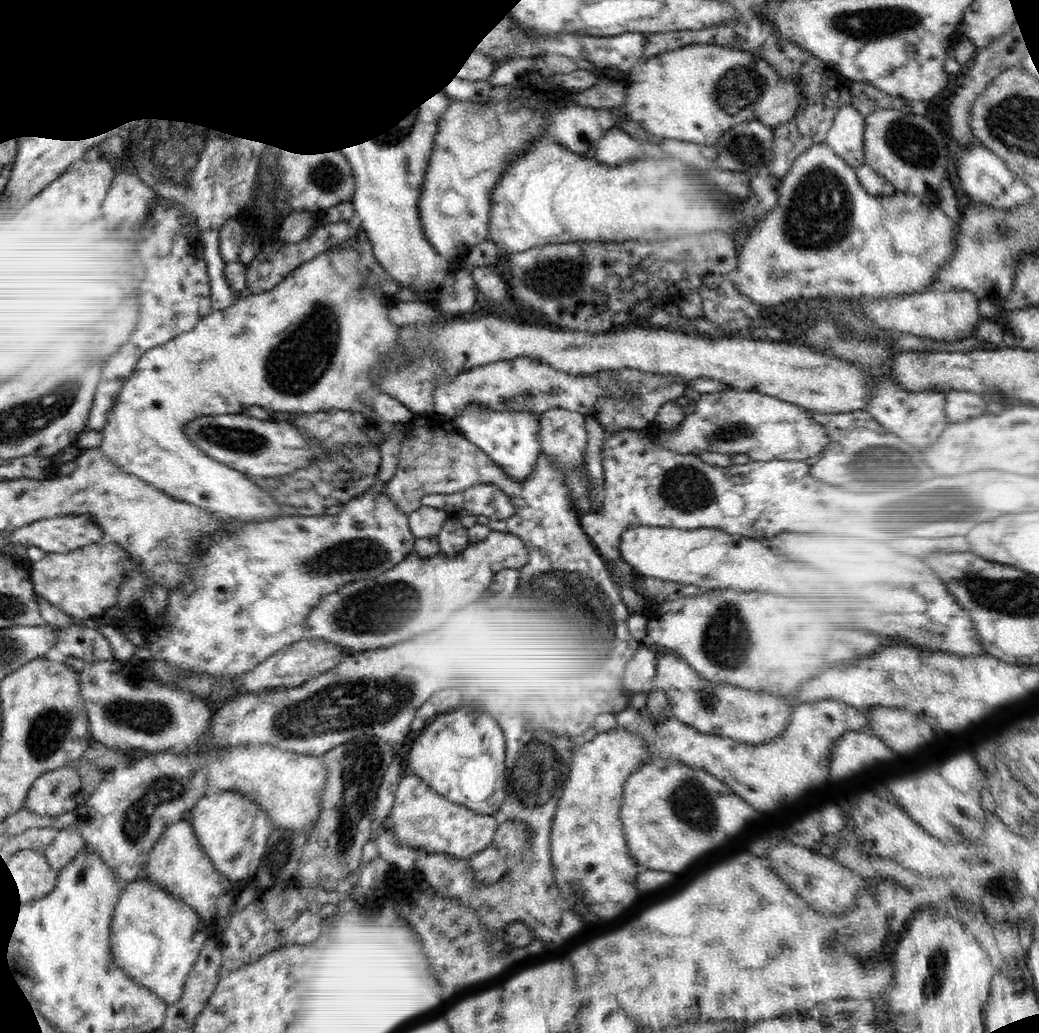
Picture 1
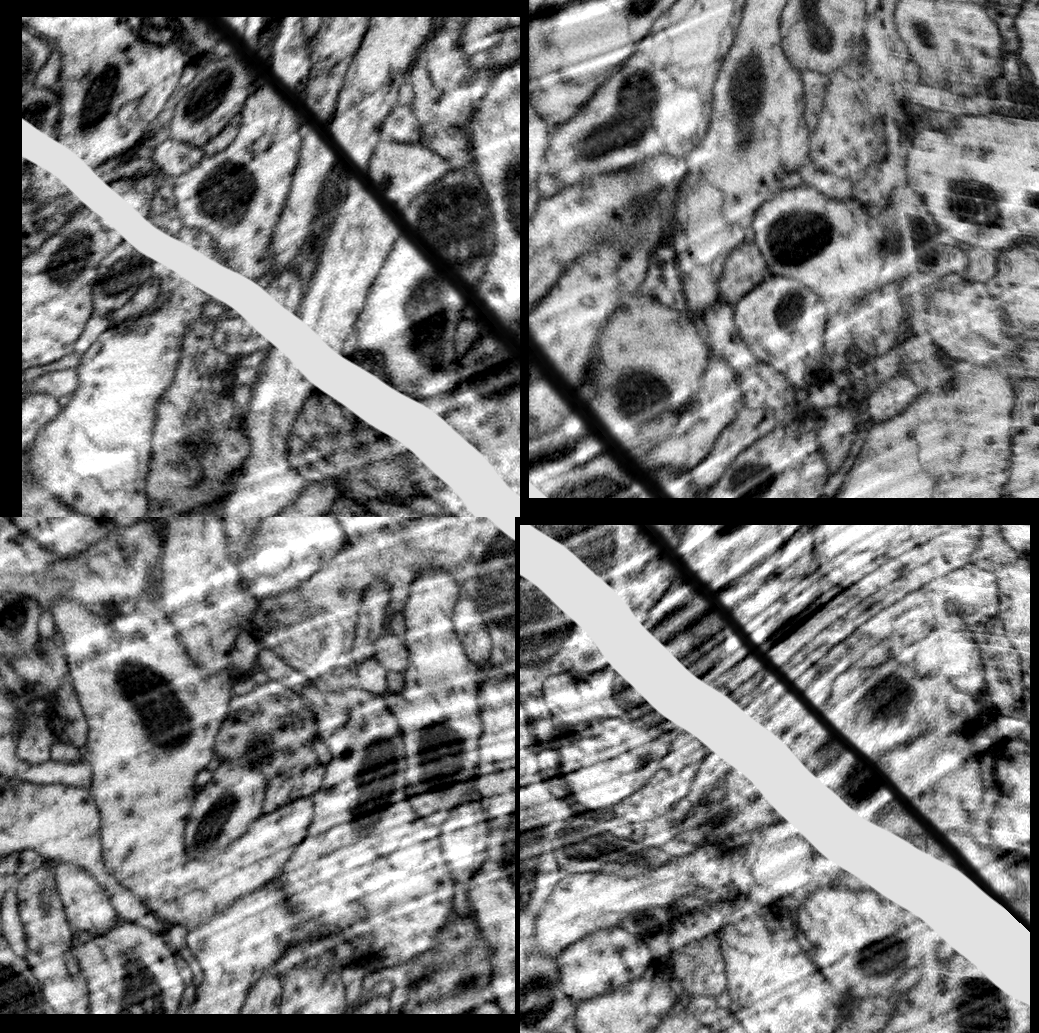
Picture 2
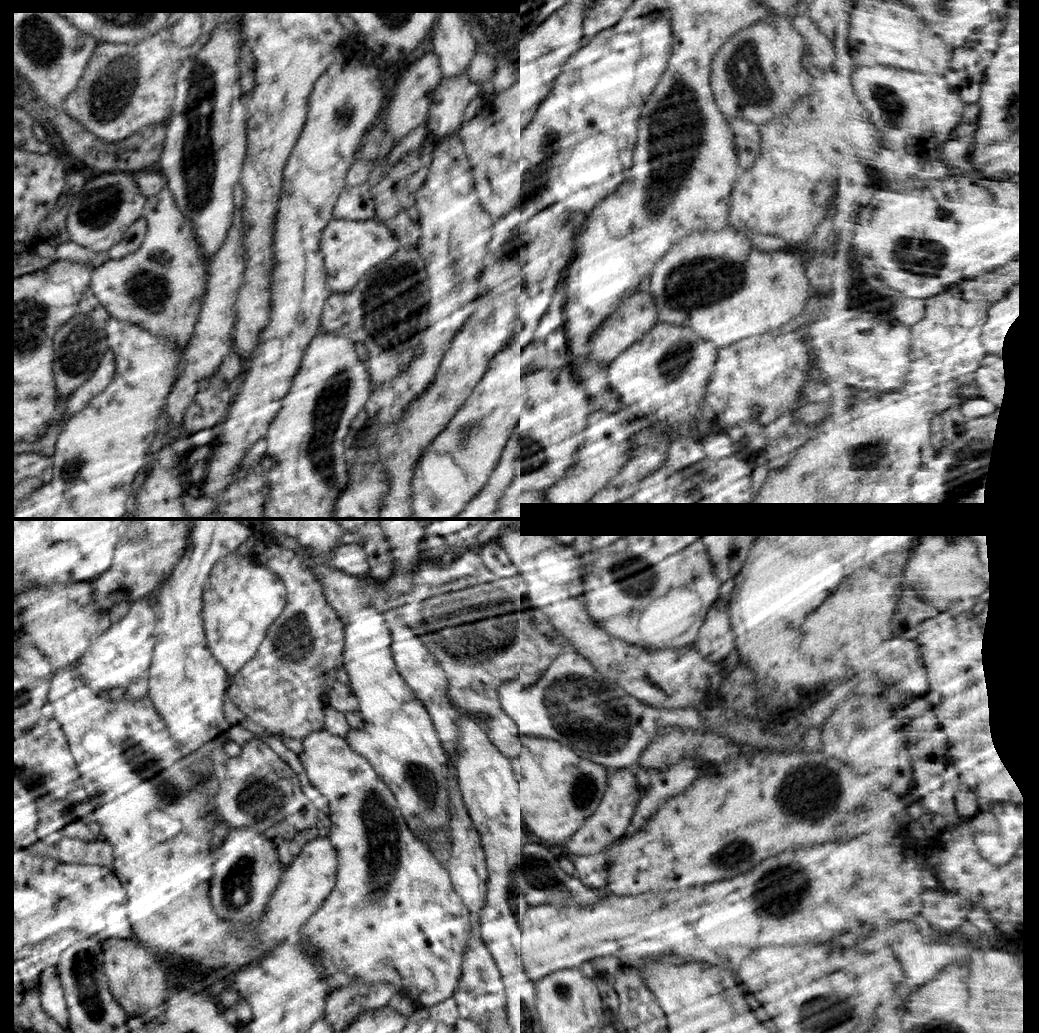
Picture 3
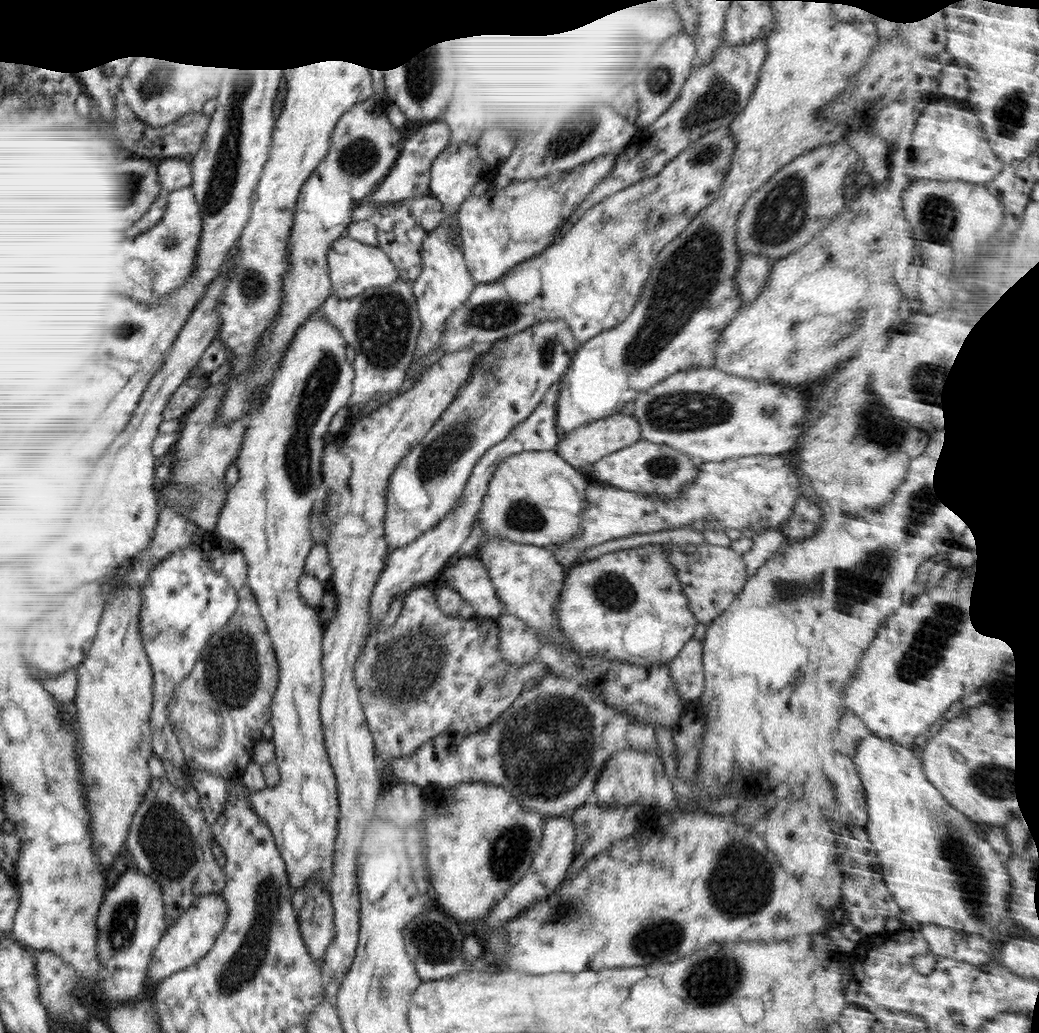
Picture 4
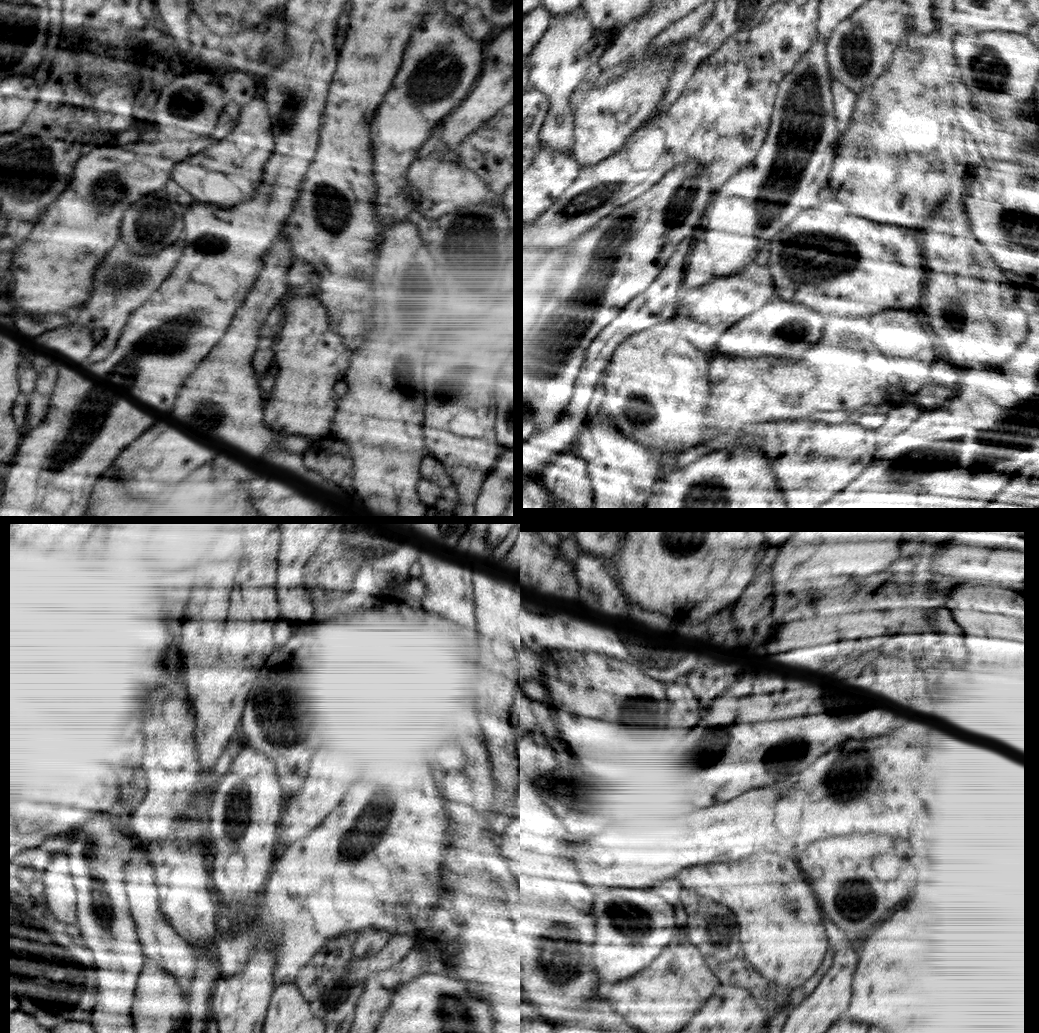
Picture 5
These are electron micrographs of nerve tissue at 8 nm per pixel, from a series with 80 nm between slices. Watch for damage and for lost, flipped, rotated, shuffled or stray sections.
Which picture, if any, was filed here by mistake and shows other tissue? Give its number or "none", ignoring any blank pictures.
none

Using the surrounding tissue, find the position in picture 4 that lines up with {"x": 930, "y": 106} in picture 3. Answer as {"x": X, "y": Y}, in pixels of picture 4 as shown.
{"x": 978, "y": 219}

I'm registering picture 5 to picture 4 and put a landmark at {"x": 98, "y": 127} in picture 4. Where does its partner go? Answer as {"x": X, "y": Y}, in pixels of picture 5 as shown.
{"x": 167, "y": 29}

